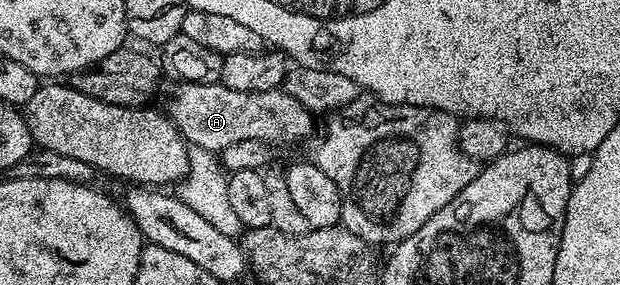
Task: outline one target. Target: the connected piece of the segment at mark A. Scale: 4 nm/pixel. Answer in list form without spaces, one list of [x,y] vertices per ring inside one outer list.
[[[180,83],[176,88],[179,89],[165,107],[166,115],[188,145],[212,153],[242,140],[262,140],[268,146],[295,144],[315,128],[310,109],[297,102],[297,98],[290,96],[282,87],[264,92],[242,92],[229,90],[221,83]]]

